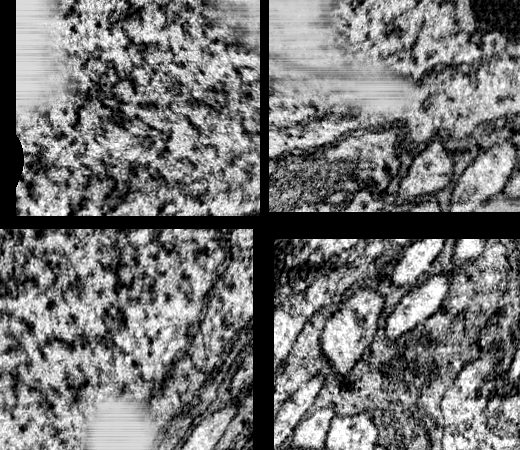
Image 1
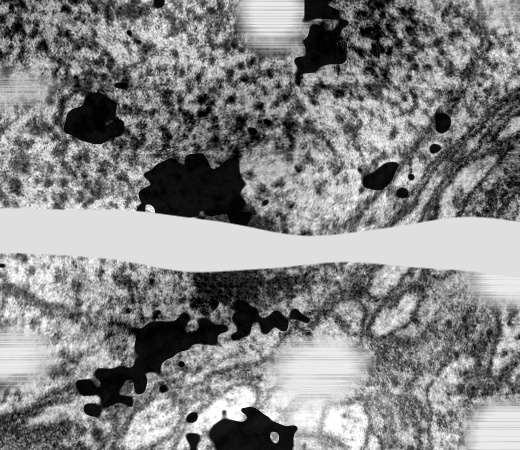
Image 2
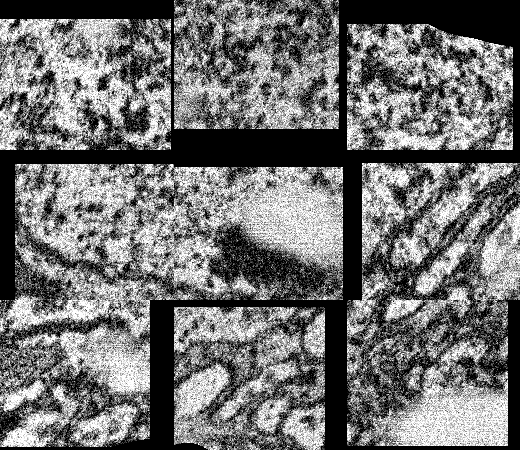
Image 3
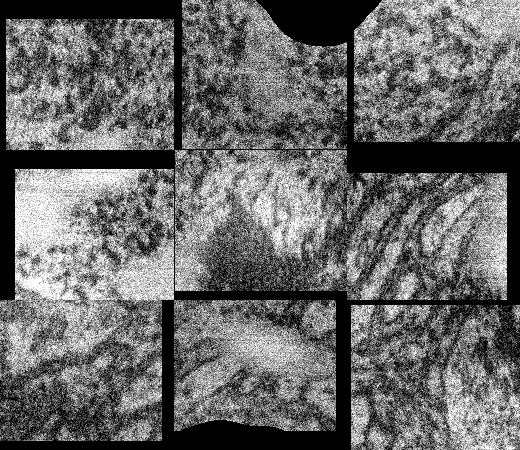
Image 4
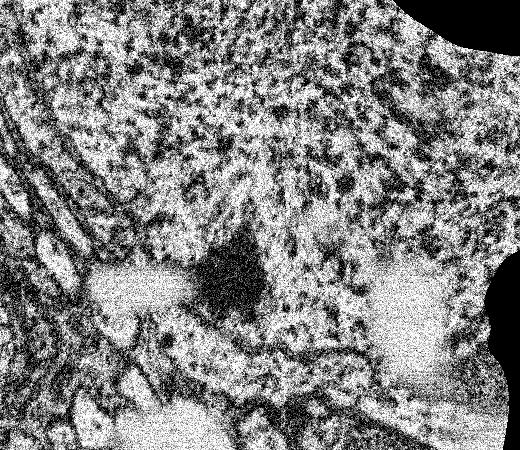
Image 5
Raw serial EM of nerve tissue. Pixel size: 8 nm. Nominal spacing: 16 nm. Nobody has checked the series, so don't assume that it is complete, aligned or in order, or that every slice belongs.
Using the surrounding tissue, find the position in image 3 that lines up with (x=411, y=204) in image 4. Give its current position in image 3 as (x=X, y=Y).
(x=482, y=204)

